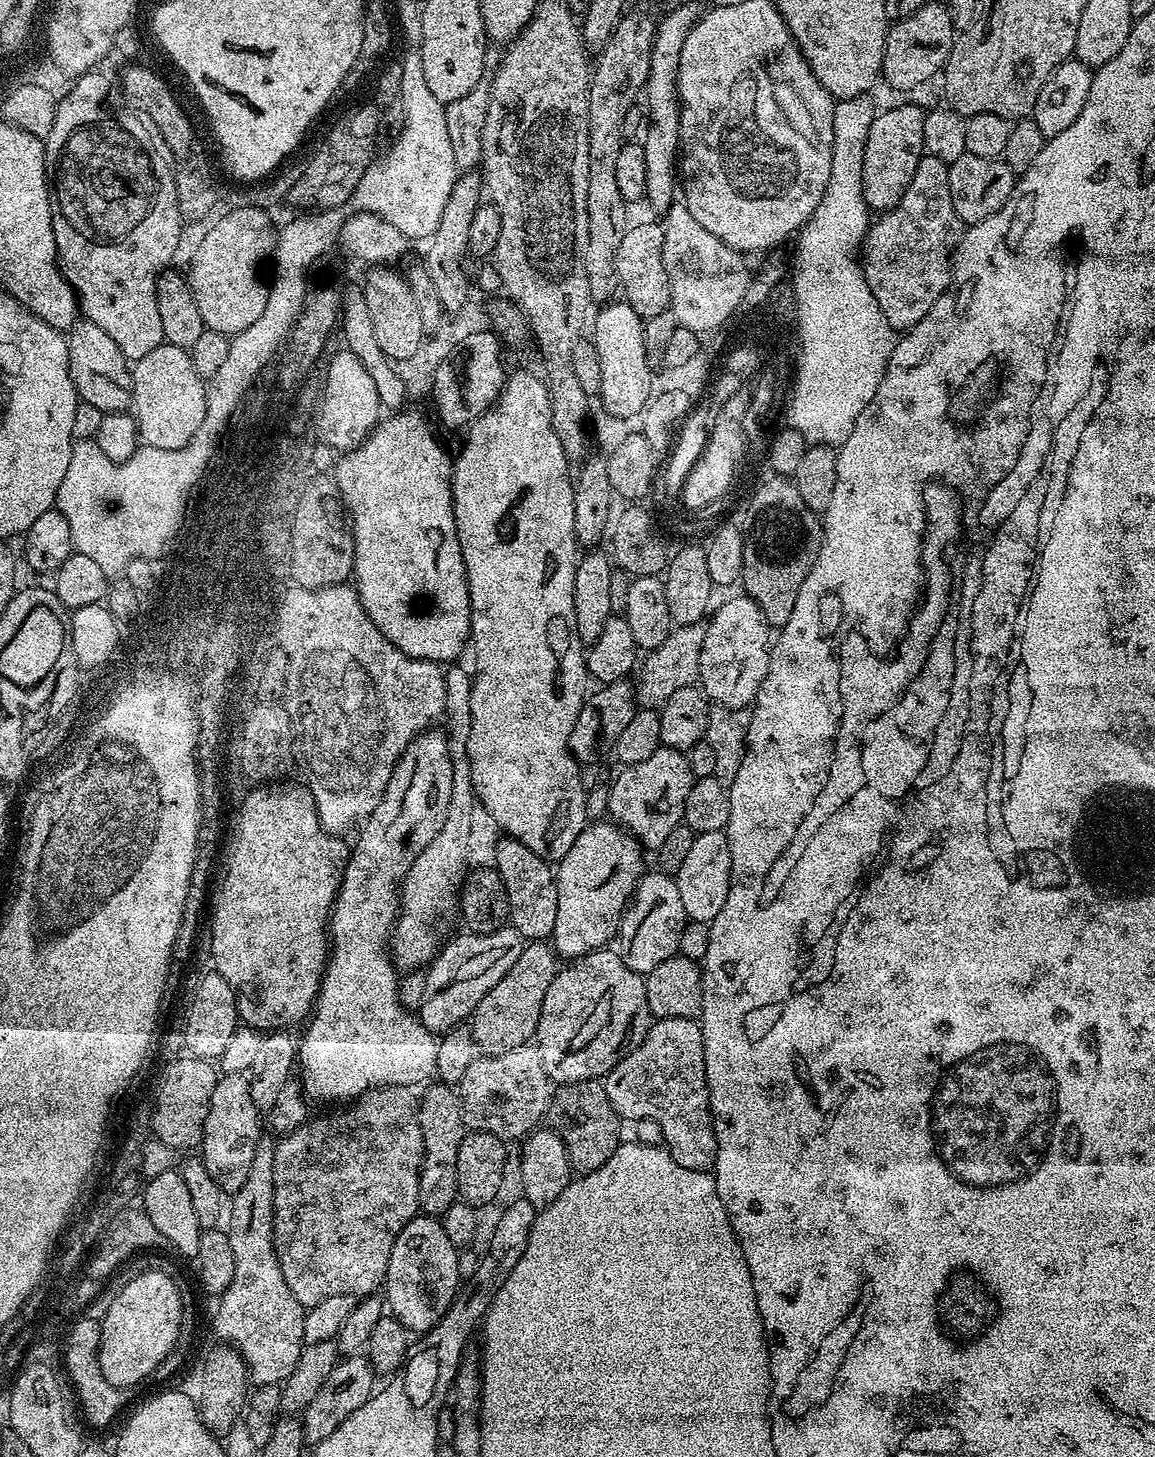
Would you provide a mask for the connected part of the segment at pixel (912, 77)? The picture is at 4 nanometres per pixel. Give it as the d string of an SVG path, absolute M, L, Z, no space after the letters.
M930 2L922 6L913 16L907 16L895 21L889 27L884 43L884 67L882 69L883 83L888 83L896 92L912 92L920 88L931 76L939 77L954 43L954 29L952 26L952 13L947 3Z

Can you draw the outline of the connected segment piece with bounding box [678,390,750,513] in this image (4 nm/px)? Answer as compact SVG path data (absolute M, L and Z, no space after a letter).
M741 390L734 393L728 400L723 401L725 409L723 413L716 416L713 415L710 420L710 431L708 441L705 448L701 452L701 456L694 462L693 468L686 475L684 485L678 491L678 497L683 507L690 513L699 513L701 508L709 504L708 500L712 501L713 497L724 495L726 486L729 485L729 479L736 471L733 465L736 463L736 458L739 455L740 442L744 438L744 415L748 409L750 396L747 391Z

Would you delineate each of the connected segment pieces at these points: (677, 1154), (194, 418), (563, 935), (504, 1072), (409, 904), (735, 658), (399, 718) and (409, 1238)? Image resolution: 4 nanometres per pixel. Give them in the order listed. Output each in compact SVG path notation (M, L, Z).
M666 1018L656 1020L649 1027L648 1037L626 1058L618 1062L602 1080L606 1094L614 1110L625 1121L653 1120L662 1126L664 1144L668 1153L686 1166L686 1170L712 1172L716 1167L716 1131L712 1125L712 1107L706 1082L706 1062L704 1061L704 1039L696 1020Z
M162 343L146 358L131 365L132 401L130 412L136 418L136 429L143 443L158 446L158 450L178 450L198 434L202 418L206 418L205 377L194 370L191 355L173 344Z
M592 822L584 827L582 834L578 834L574 846L566 850L566 854L554 868L558 890L558 914L554 918L550 943L557 957L564 959L565 956L565 961L568 962L578 960L587 952L609 947L617 939L624 910L640 885L640 879L646 875L644 855L646 852L640 843L615 822Z
M525 1046L501 1056L481 1055L473 1060L470 1070L462 1074L458 1095L465 1125L471 1131L494 1134L505 1142L520 1142L549 1111L554 1085L548 1079L546 1066L542 1066L540 1051Z
M457 755L452 761L452 769L454 782L446 822L434 842L430 842L430 846L426 846L426 850L414 858L414 866L410 866L400 885L400 914L392 934L390 951L395 963L404 970L419 969L437 955L436 927L443 922L444 916L451 912L453 915L457 911L460 885L470 868L468 847L472 844L472 827L476 824L478 801L472 788L467 755Z
M747 594L739 595L730 597L711 613L702 642L698 684L709 701L721 708L748 708L768 673L770 625Z
M348 582L328 586L324 595L296 592L288 596L280 624L283 625L284 647L291 655L294 677L286 692L296 700L289 699L286 707L296 736L295 751L313 776L306 787L316 803L320 827L325 832L344 834L347 828L355 829L367 820L374 806L382 802L386 782L390 782L390 774L394 774L394 766L406 746L445 715L445 669L432 660L410 658L402 654L394 642L386 640L378 626L370 622L355 587Z
M418 1214L403 1227L391 1250L385 1276L384 1298L396 1320L414 1334L429 1331L444 1316L460 1288L459 1251L450 1242L443 1223Z

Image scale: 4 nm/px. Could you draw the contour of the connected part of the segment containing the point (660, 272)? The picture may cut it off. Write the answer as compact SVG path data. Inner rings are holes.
M633 223L626 230L626 234L622 234L622 243L618 246L616 280L618 281L619 291L620 288L624 291L623 299L642 318L669 311L672 303L670 278L666 274L666 266L662 262L663 237L663 223Z

